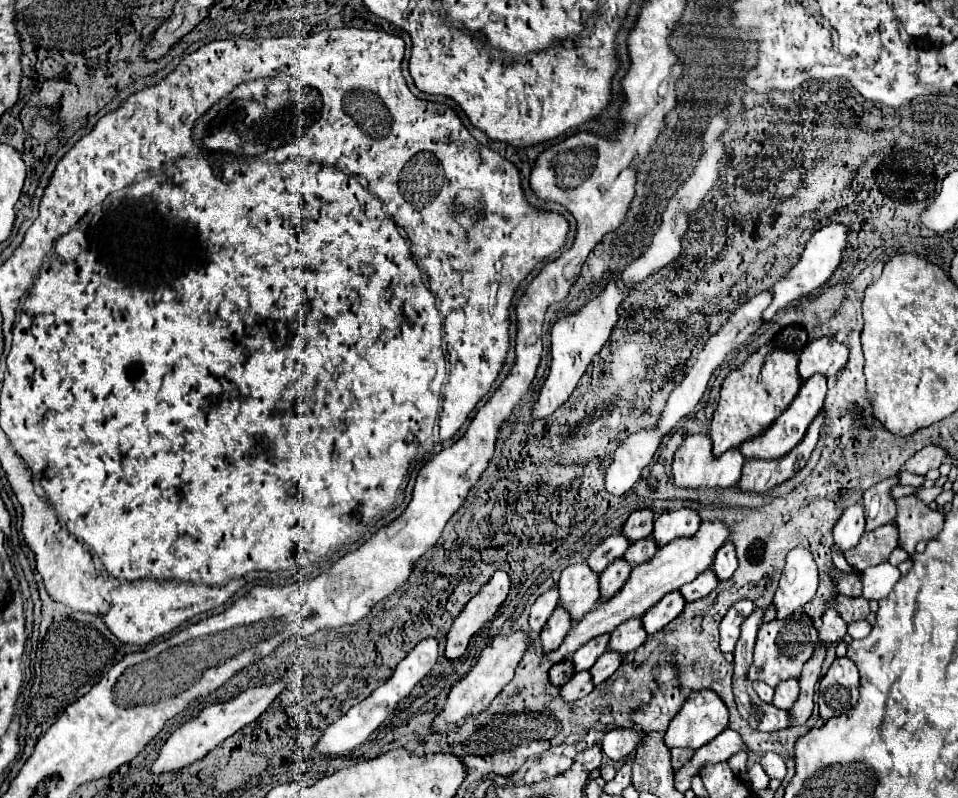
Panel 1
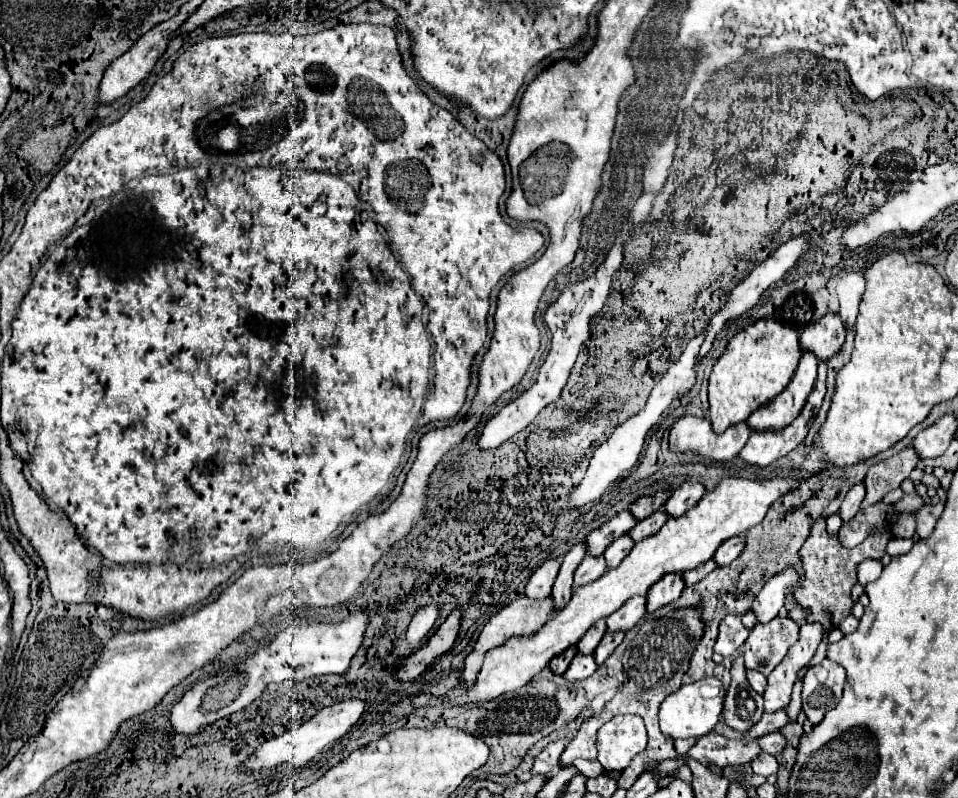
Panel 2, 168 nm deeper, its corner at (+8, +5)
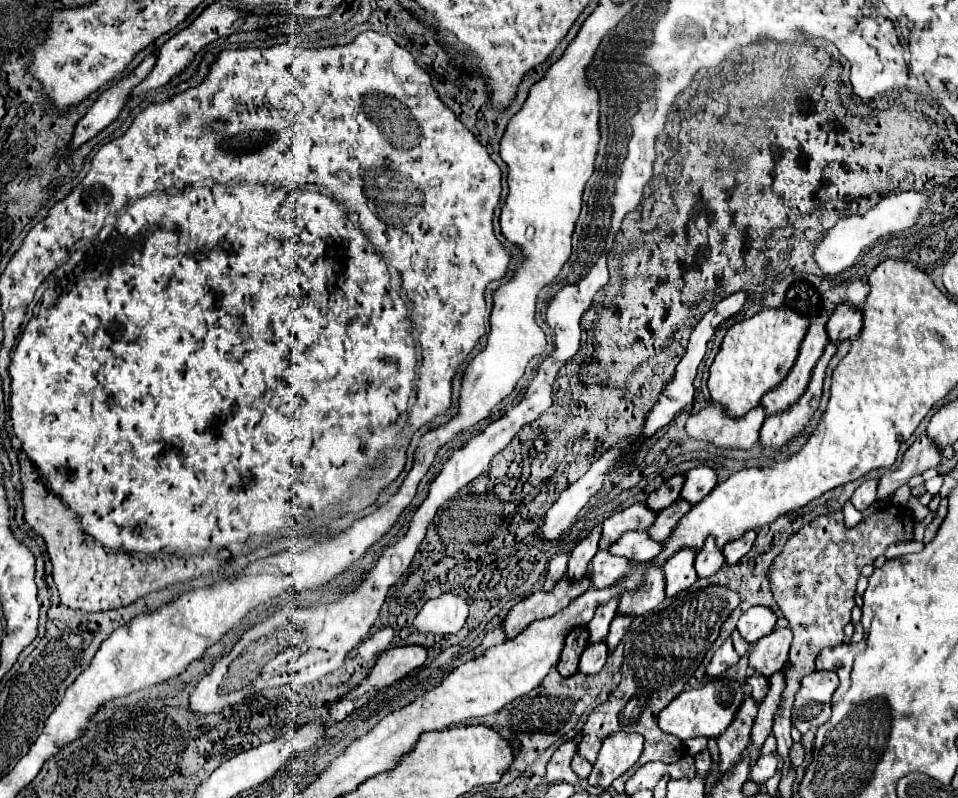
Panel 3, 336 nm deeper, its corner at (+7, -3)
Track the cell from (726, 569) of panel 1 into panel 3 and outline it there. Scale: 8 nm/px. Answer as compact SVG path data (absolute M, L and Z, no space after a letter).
M749 531L749 533L745 533L741 539L737 539L737 541L733 541L733 543L727 543L727 545L723 547L725 561L727 561L729 565L735 565L743 555L749 553L753 541L755 541L755 531Z

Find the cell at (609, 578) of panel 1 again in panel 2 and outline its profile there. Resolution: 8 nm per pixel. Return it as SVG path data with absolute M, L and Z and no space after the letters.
M622 535L618 537L606 551L604 551L604 557L606 557L606 565L610 569L618 567L622 563L622 559L630 553L630 549L634 547L634 539L630 535Z

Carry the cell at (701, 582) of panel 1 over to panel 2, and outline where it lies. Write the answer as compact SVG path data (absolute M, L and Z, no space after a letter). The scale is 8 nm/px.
M710 559L708 563L700 563L700 567L694 567L692 571L684 571L684 581L686 581L686 585L694 585L714 569L716 569L716 561Z

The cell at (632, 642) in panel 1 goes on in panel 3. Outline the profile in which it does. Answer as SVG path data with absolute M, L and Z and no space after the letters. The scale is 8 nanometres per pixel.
M653 567L653 571L645 575L645 587L641 587L641 591L629 591L629 595L621 597L617 615L629 615L629 617L645 615L653 611L663 599L665 599L663 571Z

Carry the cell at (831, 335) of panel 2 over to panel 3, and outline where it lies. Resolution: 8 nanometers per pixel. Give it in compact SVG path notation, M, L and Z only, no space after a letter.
M843 303L833 311L825 329L829 335L829 343L839 345L841 341L855 337L861 331L861 313Z

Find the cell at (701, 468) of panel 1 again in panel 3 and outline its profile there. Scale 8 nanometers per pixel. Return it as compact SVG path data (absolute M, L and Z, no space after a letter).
M707 405L699 413L691 415L685 423L689 437L711 443L721 449L751 449L759 439L759 429L763 425L763 407L755 407L741 419L725 417L721 407Z

